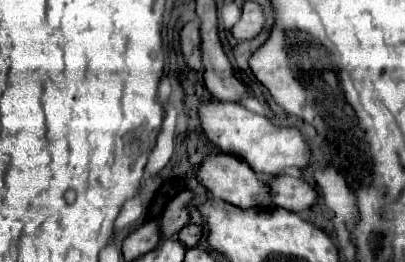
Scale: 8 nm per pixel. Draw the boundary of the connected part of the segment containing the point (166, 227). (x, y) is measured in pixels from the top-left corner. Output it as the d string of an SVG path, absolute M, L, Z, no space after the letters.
M184 190L180 192L174 200L168 202L162 218L160 218L160 224L162 224L162 234L164 238L170 238L174 236L178 230L182 230L188 222L190 222L190 210L188 210L188 204L196 198L196 194L192 190Z

